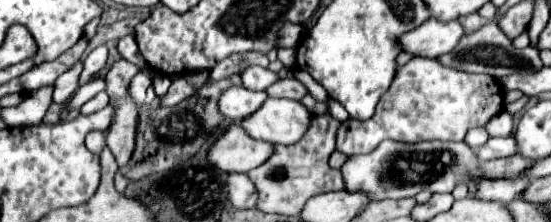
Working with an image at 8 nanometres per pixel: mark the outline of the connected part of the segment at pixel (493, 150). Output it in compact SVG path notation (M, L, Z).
M507 136L507 138L489 138L483 146L475 150L475 156L479 156L479 160L495 160L495 158L513 156L515 152L517 152L515 138Z

